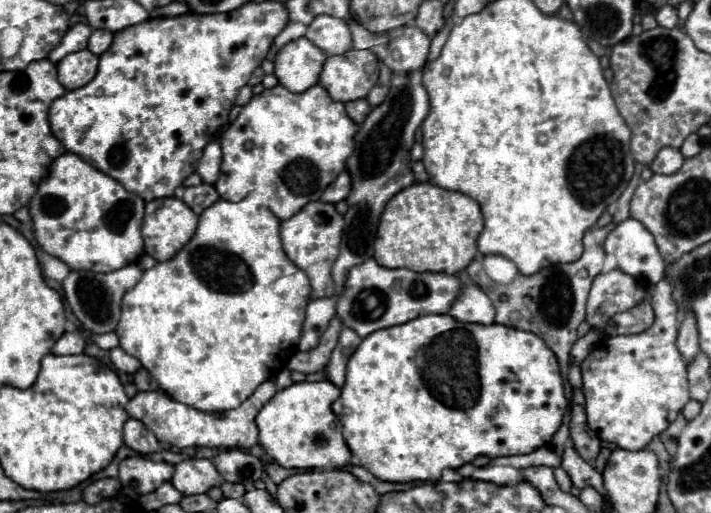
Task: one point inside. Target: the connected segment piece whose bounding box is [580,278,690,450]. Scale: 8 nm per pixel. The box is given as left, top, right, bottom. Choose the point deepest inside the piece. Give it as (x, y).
(634, 386)

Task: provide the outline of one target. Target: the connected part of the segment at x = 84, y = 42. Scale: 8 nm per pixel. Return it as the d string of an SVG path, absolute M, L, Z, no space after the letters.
M78 22L74 24L66 34L64 38L60 40L60 44L48 54L48 60L50 62L60 62L64 56L72 54L72 52L78 52L78 50L84 50L88 46L88 38L92 34L92 28L84 22Z

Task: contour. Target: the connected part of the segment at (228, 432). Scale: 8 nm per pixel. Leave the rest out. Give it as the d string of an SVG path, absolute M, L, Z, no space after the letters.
M266 380L238 408L224 410L224 412L202 412L202 410L196 410L192 406L172 400L164 392L138 392L126 404L126 412L130 418L144 422L160 442L166 442L176 448L210 446L210 448L246 448L248 450L258 444L256 414L274 394L276 394L276 384L272 380Z

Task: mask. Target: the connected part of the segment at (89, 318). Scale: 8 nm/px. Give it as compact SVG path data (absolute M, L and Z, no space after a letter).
M128 264L116 272L96 274L96 272L70 272L68 278L62 282L66 300L74 312L74 316L80 320L82 328L92 334L106 334L114 332L120 322L120 302L122 296L132 290L142 276L142 270L136 264Z

